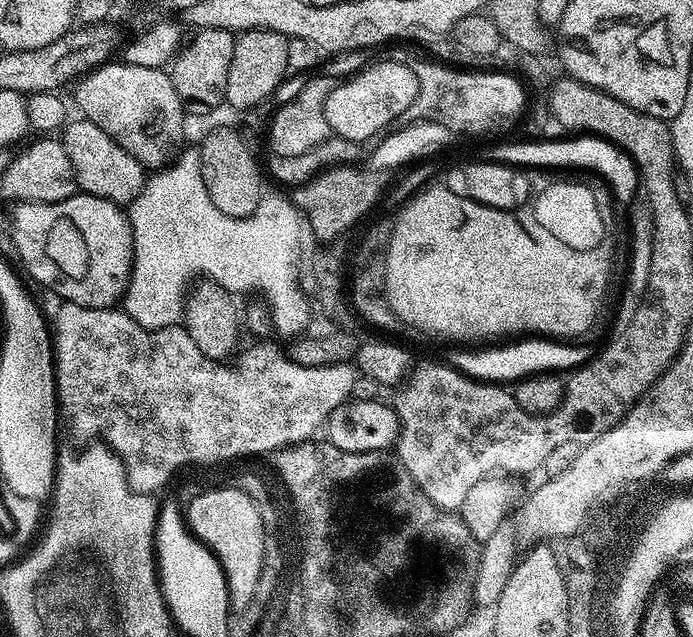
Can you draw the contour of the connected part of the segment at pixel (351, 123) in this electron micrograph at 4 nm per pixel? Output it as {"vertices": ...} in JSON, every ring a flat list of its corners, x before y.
{"vertices":[[380,60,369,68,362,69,357,76,338,84,326,98,326,122,337,136,351,140,369,140,371,136,381,135,388,128,387,124,395,125,402,110,416,101,417,94,418,78,408,69,407,64]]}

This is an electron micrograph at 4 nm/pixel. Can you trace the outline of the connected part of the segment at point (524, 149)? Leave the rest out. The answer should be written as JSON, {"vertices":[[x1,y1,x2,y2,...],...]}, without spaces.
{"vertices":[[572,134,567,138,536,138,529,144,500,144,490,154,493,161,511,165,526,166,537,164,540,168,589,168,597,172,612,187,612,192,620,200,628,200,637,195,640,188,640,174,631,156,616,144,604,140,601,136,591,134]]}

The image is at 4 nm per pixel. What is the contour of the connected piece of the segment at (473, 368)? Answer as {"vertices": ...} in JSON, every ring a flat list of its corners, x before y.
{"vertices":[[541,336,520,338,498,348,484,346,482,350,466,350,464,346,456,346,448,357,447,363,472,379,489,383,508,382,504,380,519,381,526,376,539,375,541,372,566,372,574,370,582,364,588,363,594,355,593,348,588,346,568,346,566,342,553,340]]}

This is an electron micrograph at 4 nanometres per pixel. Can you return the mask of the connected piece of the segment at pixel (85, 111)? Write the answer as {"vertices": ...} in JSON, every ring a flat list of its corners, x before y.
{"vertices":[[109,62,85,72,75,84,76,104,83,119,94,122,98,130,110,134,110,138,138,158,145,169,156,170,169,163,172,147,184,124,185,105,164,68]]}

